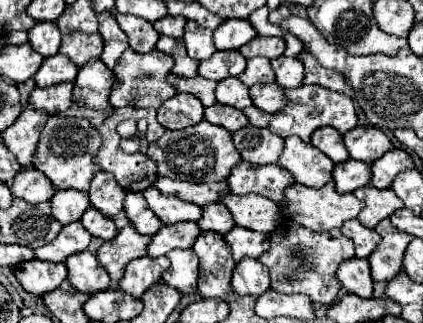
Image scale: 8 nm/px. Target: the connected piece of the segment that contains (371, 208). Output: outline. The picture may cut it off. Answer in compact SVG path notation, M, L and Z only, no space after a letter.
M364 185L364 187L356 189L354 195L364 203L364 209L358 215L358 221L370 229L374 229L378 225L378 221L390 217L394 211L404 207L392 189L380 191L372 185Z

